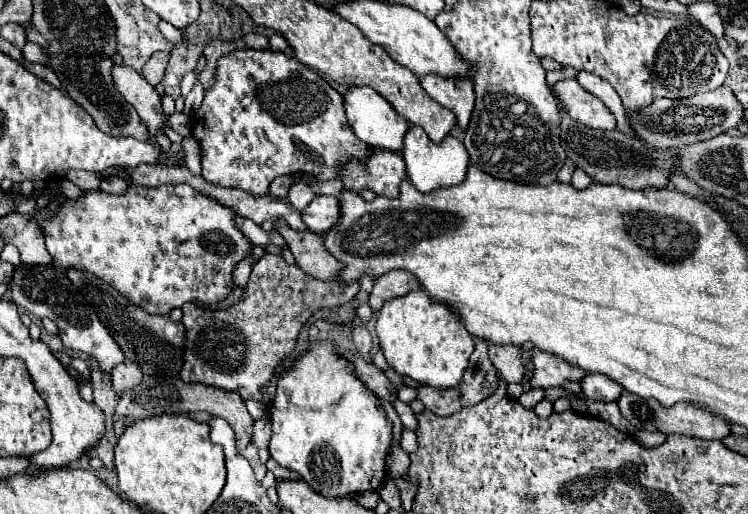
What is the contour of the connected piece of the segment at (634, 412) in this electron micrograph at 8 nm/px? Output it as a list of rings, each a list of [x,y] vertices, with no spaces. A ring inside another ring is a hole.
[[[622,393],[618,399],[618,407],[620,413],[638,429],[644,431],[662,431],[664,435],[670,433],[680,433],[680,435],[688,435],[688,437],[700,437],[700,439],[724,439],[726,435],[730,435],[730,423],[722,421],[720,417],[714,417],[690,403],[678,403],[674,407],[662,407],[658,405],[658,401],[654,399],[642,399],[638,395],[632,393]]]

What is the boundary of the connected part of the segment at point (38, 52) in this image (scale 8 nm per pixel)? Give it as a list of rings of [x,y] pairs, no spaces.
[[[26,43],[22,47],[22,55],[26,61],[30,63],[44,63],[44,51],[40,45],[34,45],[34,43]]]

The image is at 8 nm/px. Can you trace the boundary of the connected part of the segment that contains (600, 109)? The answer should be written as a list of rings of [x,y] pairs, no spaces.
[[[576,79],[558,81],[552,87],[552,93],[558,99],[558,107],[566,111],[574,121],[582,123],[584,127],[608,129],[608,131],[616,127],[616,119],[606,109],[606,105],[598,97],[582,89]]]

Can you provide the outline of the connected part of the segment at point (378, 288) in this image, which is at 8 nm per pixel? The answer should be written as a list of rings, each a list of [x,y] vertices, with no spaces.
[[[390,271],[376,279],[374,289],[368,297],[368,305],[374,311],[378,311],[384,301],[394,299],[398,295],[406,295],[410,291],[418,291],[418,289],[420,289],[420,285],[418,285],[418,281],[414,281],[414,275],[410,275],[406,271]]]

